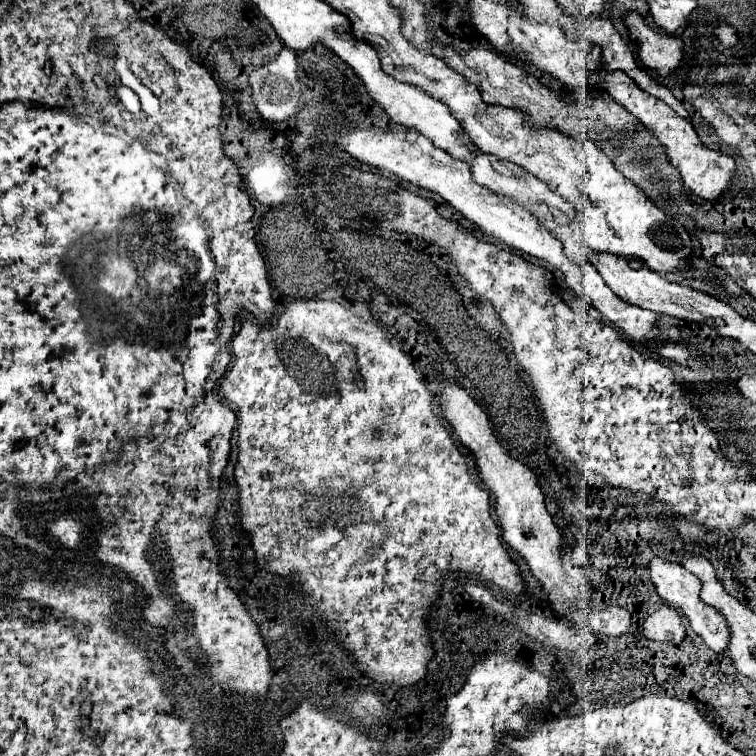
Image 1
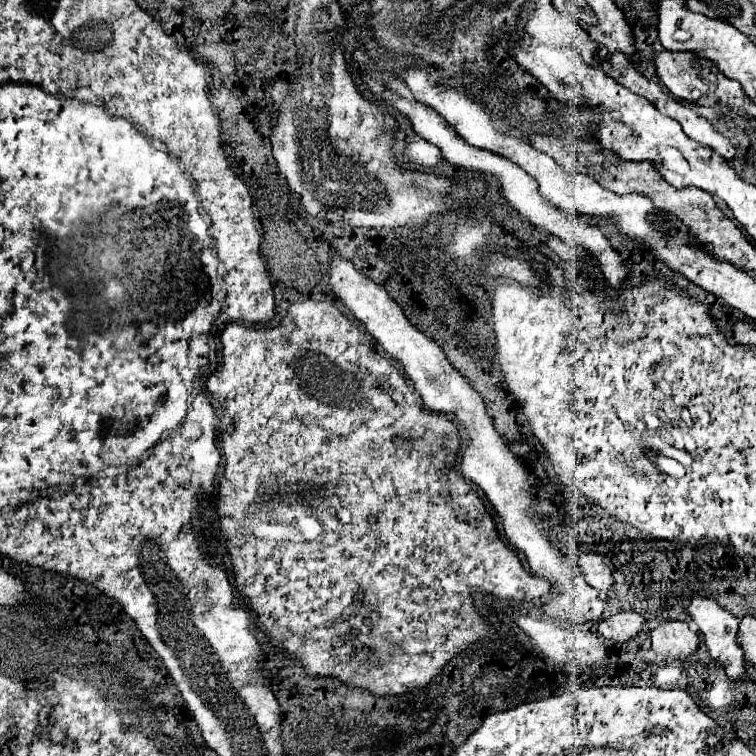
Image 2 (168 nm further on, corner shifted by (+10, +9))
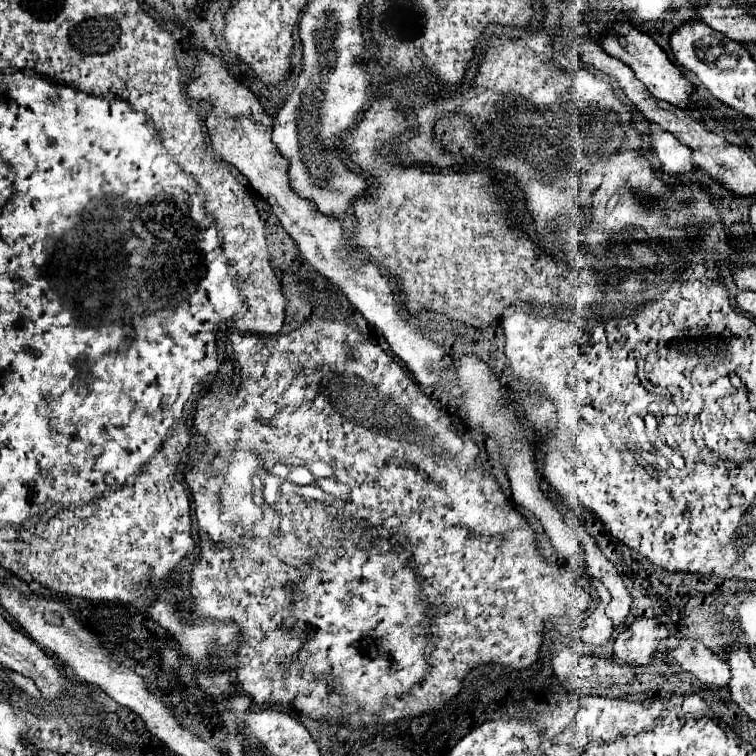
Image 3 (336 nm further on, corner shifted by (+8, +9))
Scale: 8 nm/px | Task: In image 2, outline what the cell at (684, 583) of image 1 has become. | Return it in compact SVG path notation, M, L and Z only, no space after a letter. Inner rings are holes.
M690 598L690 604L686 608L686 612L692 616L694 624L700 628L700 634L704 636L704 644L710 652L710 656L724 666L728 680L732 682L746 682L746 662L744 662L744 650L740 650L740 642L736 642L736 634L738 634L738 624L740 620L736 616L732 616L730 612L722 610L712 598Z

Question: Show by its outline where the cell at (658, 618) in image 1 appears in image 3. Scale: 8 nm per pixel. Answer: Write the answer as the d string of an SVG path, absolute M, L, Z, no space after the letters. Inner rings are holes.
M682 640L678 648L670 648L668 652L670 652L668 656L670 662L676 660L684 670L692 672L698 680L702 680L708 686L726 686L730 682L730 668L726 666L726 662L698 640ZM700 676L706 676L706 678L700 678ZM718 682L724 682L724 684L718 684Z

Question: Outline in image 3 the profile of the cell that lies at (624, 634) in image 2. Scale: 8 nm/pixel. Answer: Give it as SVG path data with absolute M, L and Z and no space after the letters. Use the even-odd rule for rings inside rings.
M636 618L614 638L614 658L634 666L650 664L654 658L656 642L666 636L668 630L656 618Z

